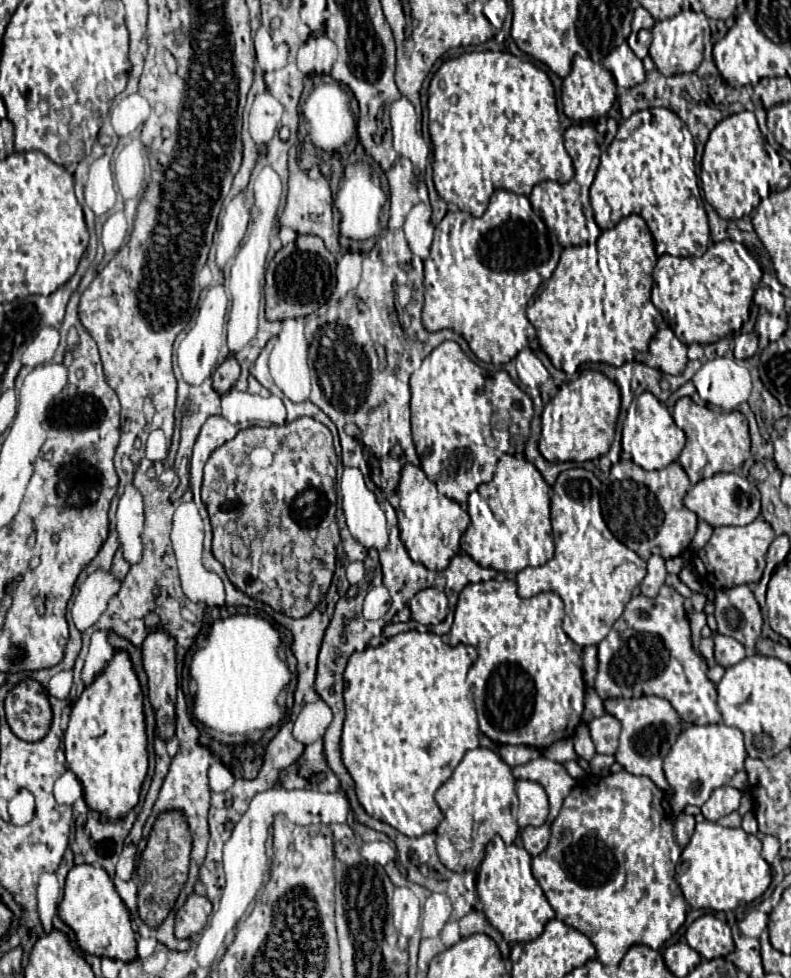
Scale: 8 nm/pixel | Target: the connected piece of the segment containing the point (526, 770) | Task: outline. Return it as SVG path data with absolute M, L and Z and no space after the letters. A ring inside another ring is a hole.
M538 757L532 759L524 765L514 767L514 777L516 779L532 779L538 781L550 799L550 815L548 815L548 823L552 823L558 817L558 811L562 807L564 797L570 793L570 789L574 787L574 779L566 773L566 769L562 767L562 763L554 763L548 761L546 757Z

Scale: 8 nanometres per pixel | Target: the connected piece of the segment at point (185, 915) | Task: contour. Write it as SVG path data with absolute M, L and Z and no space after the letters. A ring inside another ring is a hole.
M192 893L184 903L184 907L176 913L174 935L178 939L190 939L192 935L198 935L208 923L210 913L212 913L212 903L206 897Z

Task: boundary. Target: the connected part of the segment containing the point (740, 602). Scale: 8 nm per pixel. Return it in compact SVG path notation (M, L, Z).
M748 585L718 589L714 607L718 633L734 637L748 651L752 651L762 631L762 613Z

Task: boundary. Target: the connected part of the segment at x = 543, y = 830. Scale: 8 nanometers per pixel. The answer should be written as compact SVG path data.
M544 823L540 827L526 827L522 829L522 843L524 843L524 849L534 857L538 853L542 853L550 841L550 825Z

